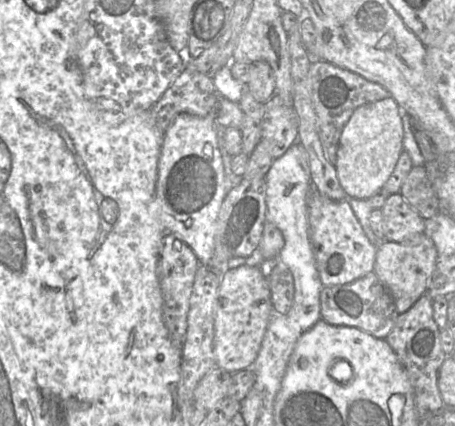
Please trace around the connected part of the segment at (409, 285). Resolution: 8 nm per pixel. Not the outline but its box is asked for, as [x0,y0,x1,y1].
[373,233,437,314]

